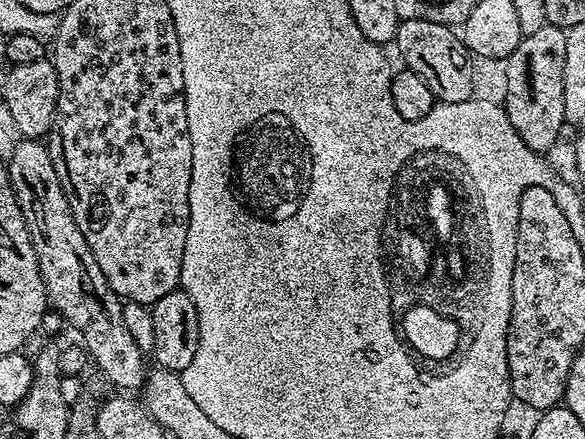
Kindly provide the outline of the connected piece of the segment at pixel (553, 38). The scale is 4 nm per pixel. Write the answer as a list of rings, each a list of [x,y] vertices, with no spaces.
[[[546,24],[535,35],[521,38],[519,47],[507,59],[507,91],[503,104],[505,114],[519,131],[519,139],[531,151],[545,155],[557,141],[561,128],[567,125],[563,107],[563,59],[567,59],[565,30]]]

